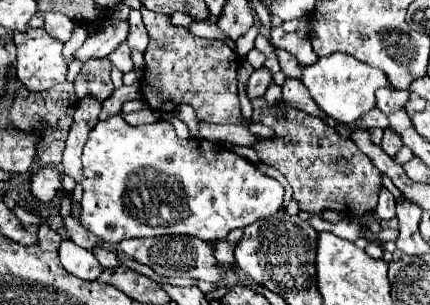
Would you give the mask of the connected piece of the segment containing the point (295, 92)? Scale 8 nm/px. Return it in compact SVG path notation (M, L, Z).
M285 79L283 85L283 101L295 109L301 109L309 115L317 115L321 117L315 101L311 101L311 97L307 97L307 89L303 89L303 83L299 79Z

